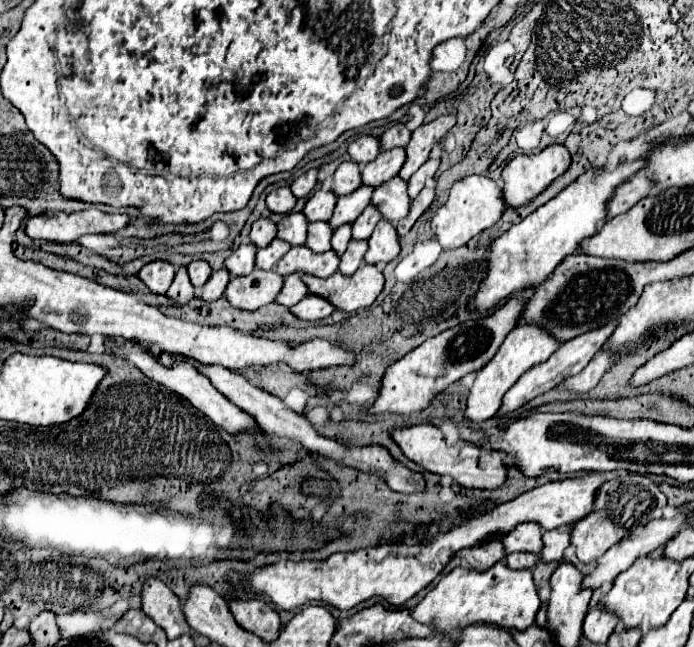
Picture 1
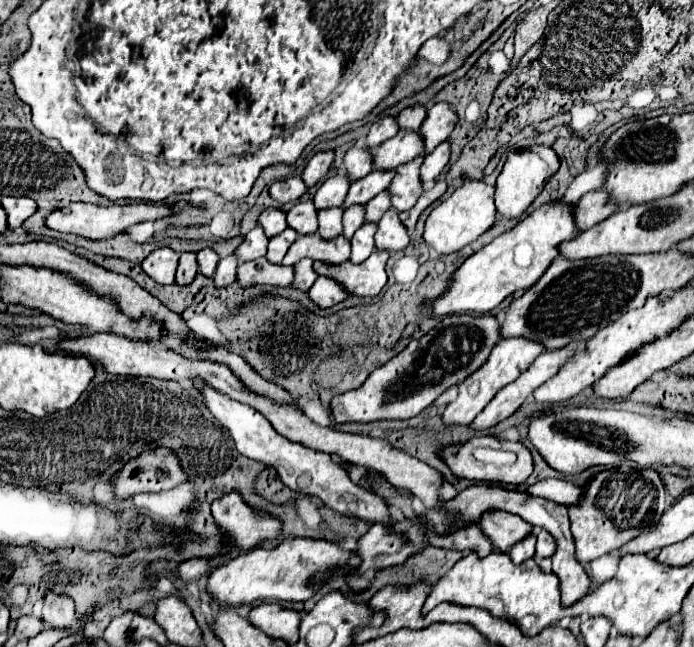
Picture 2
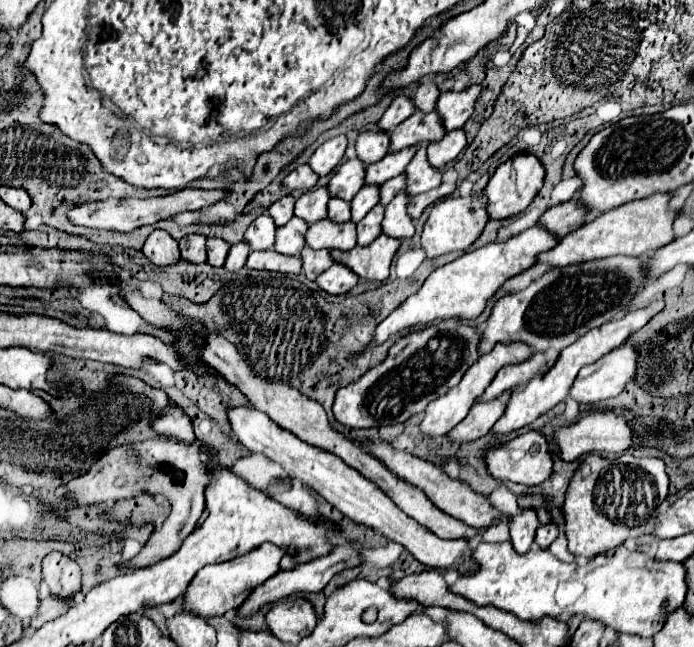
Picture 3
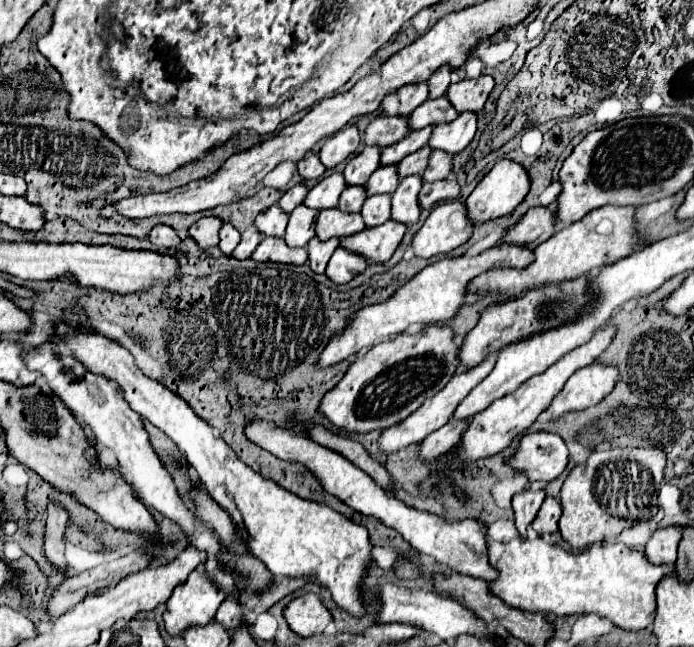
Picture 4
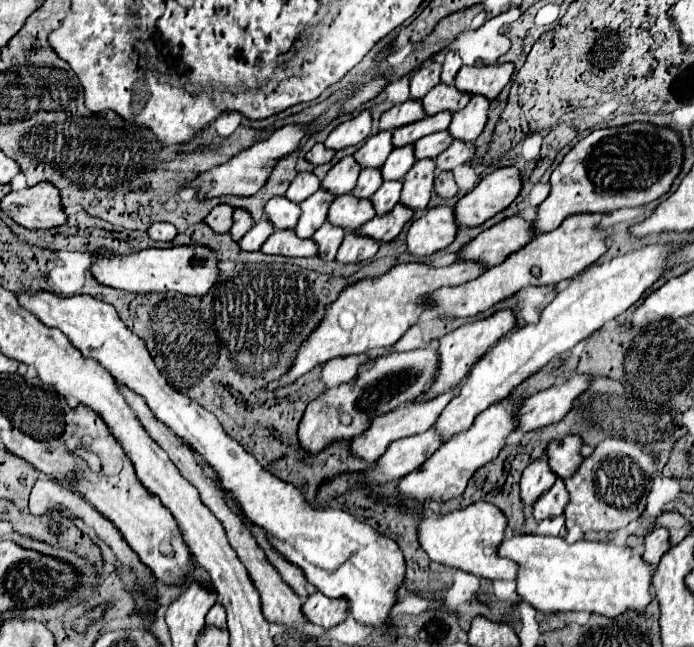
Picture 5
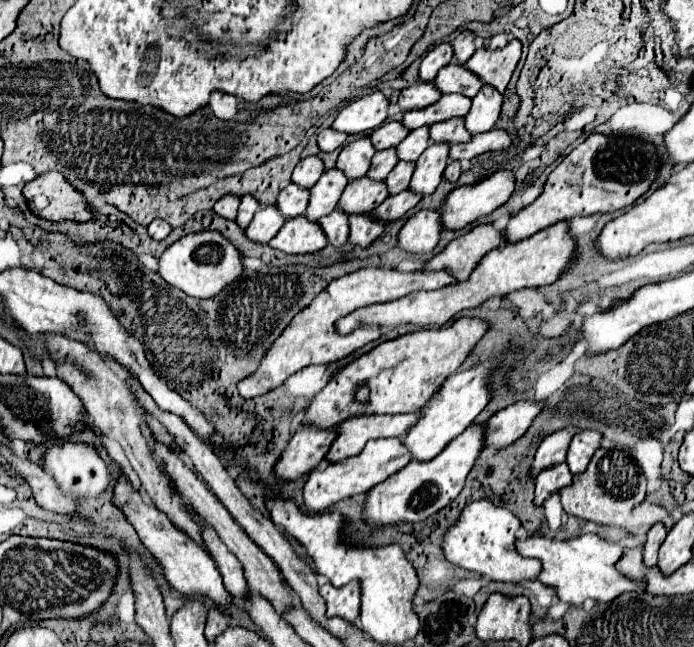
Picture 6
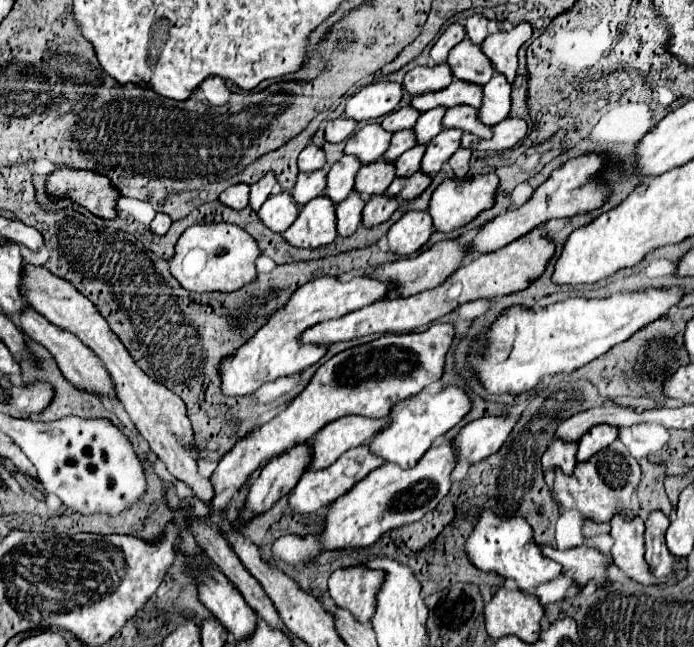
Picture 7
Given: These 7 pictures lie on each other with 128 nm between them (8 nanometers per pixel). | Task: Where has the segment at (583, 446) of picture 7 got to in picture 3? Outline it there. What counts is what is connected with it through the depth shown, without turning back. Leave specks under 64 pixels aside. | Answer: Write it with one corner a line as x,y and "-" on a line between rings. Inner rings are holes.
526,432
526,434
520,434
516,436
514,440
510,440
508,444
504,444
502,448
498,450
488,450
486,454
486,464
488,464
488,470
494,478
502,478
502,480
510,480
510,482
518,482
518,484
524,484
524,486
538,486
542,484
544,480
550,478
552,474
552,466
554,466
554,460
550,456
550,444
546,440
546,436
542,432
-
510,450
522,450
524,456
520,460
512,460
510,458

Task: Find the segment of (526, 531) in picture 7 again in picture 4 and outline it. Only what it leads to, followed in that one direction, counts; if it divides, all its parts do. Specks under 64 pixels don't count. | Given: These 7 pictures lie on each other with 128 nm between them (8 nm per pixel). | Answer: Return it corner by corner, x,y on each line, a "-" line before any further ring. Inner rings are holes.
252,420
250,426
246,426
246,436
252,442
256,442
258,446
264,446
264,450
272,452
274,456
280,456
282,460
298,460
304,466
308,466
316,474
316,478
322,480
322,486
330,494
334,494
336,498
346,502
356,512
374,516
382,524
398,530
420,554
428,554
436,562
448,564
452,570
472,576
472,578
480,578
486,582
494,582
498,578
498,570
494,566
490,566
490,562
488,562
488,534
486,534
488,526
482,520
476,520
476,518
446,520
438,514
414,508
414,506
402,502
400,498
388,494
386,490
382,490
366,472
356,468
350,460
344,460
342,454
338,454
330,448
324,448
306,436
296,436
296,434
292,434
292,430
276,426
272,422

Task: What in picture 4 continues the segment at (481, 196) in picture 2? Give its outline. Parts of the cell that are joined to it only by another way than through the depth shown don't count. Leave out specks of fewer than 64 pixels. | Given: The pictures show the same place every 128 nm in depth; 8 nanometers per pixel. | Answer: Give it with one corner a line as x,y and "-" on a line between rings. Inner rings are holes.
464,202
436,204
422,228
412,238
414,254
420,258
432,258
436,254
448,254
462,246
472,236
472,222
466,218

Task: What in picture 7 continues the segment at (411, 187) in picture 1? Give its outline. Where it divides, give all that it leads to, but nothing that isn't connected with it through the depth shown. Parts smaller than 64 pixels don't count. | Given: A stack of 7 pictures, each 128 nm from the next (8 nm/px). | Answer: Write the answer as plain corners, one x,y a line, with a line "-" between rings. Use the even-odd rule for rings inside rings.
494,74
484,86
484,104
480,106
480,120
484,124
498,124
510,116
512,108
512,84
508,84
504,74

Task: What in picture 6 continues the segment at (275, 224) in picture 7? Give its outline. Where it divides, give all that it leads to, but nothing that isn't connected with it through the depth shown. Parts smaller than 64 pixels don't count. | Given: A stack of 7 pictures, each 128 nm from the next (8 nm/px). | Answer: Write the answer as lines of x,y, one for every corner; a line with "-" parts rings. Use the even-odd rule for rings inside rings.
276,204
270,206
260,206
250,222
250,226
246,228
246,236
254,242
270,242
278,230
284,226
286,218
280,216
280,210
276,208

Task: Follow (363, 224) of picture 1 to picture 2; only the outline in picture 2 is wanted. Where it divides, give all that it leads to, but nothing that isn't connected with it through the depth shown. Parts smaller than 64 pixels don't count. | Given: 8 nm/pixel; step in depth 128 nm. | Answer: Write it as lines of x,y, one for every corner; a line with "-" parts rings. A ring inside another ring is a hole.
384,190
366,204
366,222
378,222
388,208
390,208
390,192

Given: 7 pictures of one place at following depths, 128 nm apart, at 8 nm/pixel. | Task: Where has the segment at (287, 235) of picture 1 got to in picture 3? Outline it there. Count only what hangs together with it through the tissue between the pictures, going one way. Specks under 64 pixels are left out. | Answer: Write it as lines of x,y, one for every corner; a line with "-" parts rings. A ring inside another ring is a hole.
320,186
320,188
314,188
312,192
306,192
302,194
298,200
296,200
296,216
306,220
308,224
312,222
318,222
322,218
328,216
328,200
330,200
330,192
328,192
328,186

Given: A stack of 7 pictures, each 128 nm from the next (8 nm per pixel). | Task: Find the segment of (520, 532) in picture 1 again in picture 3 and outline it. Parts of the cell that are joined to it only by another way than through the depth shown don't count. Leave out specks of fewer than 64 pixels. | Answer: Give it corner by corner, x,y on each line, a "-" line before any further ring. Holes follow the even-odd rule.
380,440
374,442
374,450
372,450
372,444
370,444
370,454
376,454
376,458
380,458
380,460
382,460
396,476
400,476
402,480
406,480
406,482
418,486
420,490
424,490
424,494
426,494
442,512
446,512
446,514
450,514
450,516
454,516
454,518
466,522
468,526
478,528
478,526
490,526
490,524
492,524
494,520
498,520
498,518
500,518
500,520
508,520
504,514
496,512
496,510
490,506
490,502
488,502
486,496
476,494
466,482
460,482
460,480
450,478
446,472
442,472
442,470
440,470
436,464
432,464
432,462
426,462
426,460
422,460
422,458
418,458
418,456
408,454
408,452
394,450
390,444
380,442

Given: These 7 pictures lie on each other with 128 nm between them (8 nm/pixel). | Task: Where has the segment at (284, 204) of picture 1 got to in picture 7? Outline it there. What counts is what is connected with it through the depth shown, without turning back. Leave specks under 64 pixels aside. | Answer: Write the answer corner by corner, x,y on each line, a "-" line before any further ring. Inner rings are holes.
340,116
340,118
330,120
326,124
326,140
328,142
342,142
348,136
352,136
356,128
358,128
358,122
356,120
346,118
346,116

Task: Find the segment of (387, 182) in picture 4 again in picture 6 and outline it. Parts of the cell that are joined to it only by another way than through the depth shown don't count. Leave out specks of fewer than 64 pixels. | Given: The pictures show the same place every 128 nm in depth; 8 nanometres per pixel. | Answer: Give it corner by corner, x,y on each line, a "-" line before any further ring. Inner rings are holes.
430,126
416,128
398,144
398,158
400,160
418,160
418,156
428,146
430,146

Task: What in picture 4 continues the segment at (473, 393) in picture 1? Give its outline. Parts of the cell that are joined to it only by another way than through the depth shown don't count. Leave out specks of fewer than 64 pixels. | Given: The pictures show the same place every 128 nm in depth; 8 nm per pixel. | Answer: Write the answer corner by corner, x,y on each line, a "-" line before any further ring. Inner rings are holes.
492,354
492,356
488,356
488,360
484,360
482,364
478,364
476,368
470,368
468,372
456,372
454,376
452,376
452,380
446,384
446,388
442,388
438,394
434,394
432,398
428,398
416,412
412,412
408,418
404,418
402,422
398,422
398,424
394,424
394,426
390,426
390,428
386,428
386,430
382,430
382,434
380,434
380,438
378,438
378,448
382,450
382,452
396,452
396,450
402,450
402,448
406,448
406,446
410,446
410,444
416,444
416,442
420,442
420,440
424,440
424,436
428,436
430,432
434,432
434,430
438,430
440,426
444,426
450,418
452,418
452,412
454,412
454,408
456,408
456,404
460,404
460,400
480,382
480,380
484,380
484,376
494,368
494,364
496,364
496,354

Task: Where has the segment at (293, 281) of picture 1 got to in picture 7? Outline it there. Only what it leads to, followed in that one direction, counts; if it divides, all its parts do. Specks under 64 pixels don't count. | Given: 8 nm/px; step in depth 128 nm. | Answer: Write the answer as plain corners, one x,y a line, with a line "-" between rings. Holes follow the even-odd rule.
352,192
346,200
342,200
336,206
336,218
338,218
338,234
340,236
350,236
356,232
356,228
362,222
362,210
364,210
364,198
358,192

